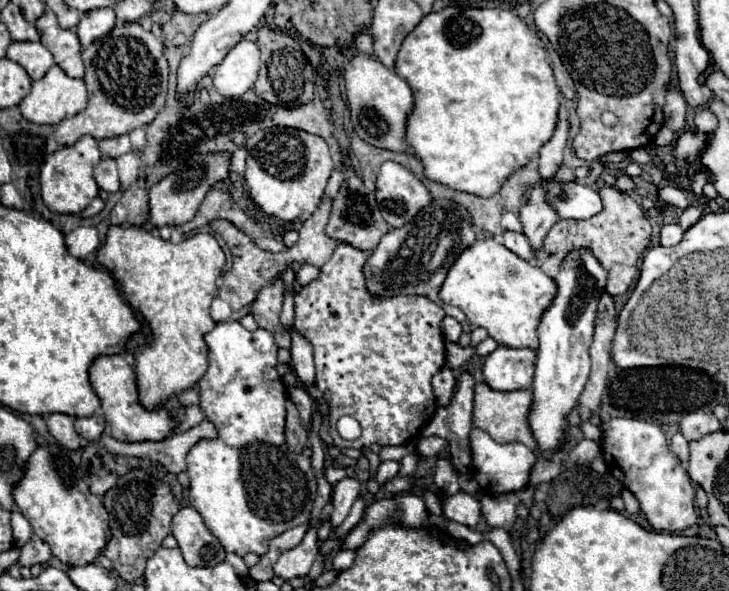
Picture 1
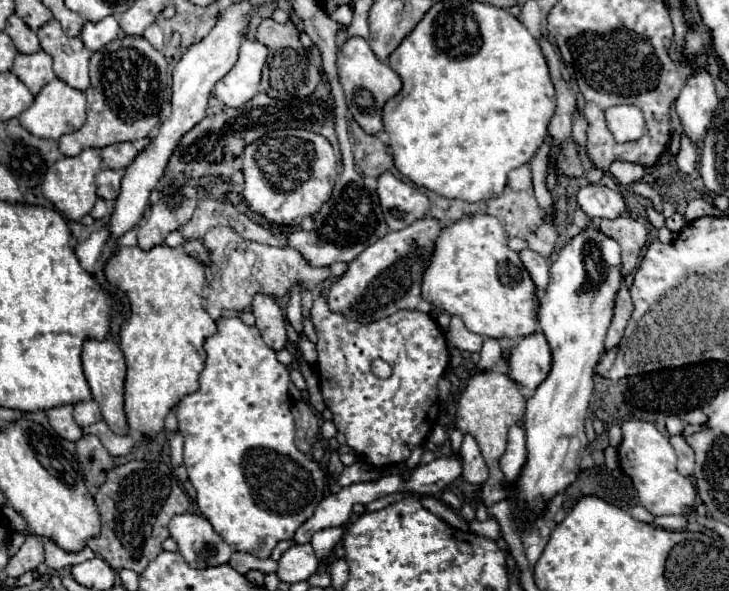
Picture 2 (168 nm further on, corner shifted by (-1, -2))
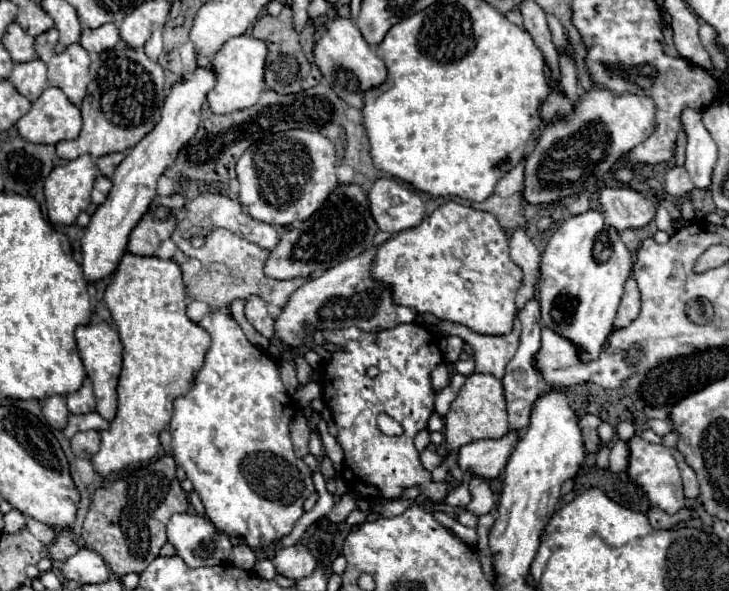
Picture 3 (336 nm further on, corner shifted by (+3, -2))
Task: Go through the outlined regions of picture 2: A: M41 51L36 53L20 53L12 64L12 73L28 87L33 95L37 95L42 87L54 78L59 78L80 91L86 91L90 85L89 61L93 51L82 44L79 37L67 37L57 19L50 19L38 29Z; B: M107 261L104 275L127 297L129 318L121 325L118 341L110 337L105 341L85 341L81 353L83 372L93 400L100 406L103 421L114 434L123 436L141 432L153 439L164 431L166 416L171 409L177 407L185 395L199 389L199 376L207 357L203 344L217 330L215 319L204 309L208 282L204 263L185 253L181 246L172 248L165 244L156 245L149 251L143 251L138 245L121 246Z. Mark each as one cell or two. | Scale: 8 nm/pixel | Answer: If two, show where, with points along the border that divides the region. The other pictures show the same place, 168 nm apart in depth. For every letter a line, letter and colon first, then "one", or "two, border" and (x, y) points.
A: two, border (41, 50), (44, 50), (51, 57), (52, 70), (56, 77)
B: two, border (118, 341), (118, 346), (126, 364), (123, 409), (128, 427), (132, 433)

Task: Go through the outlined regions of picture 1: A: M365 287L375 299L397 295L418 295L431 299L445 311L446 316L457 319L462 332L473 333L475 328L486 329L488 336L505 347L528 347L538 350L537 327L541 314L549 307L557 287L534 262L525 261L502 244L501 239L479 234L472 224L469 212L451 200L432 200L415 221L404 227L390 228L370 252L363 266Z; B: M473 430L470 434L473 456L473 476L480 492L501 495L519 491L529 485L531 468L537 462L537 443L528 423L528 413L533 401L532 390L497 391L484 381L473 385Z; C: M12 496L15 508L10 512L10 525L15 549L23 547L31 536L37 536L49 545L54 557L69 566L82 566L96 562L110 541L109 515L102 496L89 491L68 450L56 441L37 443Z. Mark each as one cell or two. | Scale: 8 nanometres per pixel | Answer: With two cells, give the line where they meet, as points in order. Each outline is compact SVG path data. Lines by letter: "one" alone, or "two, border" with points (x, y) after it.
A: two, border (479, 234), (453, 260), (438, 289), (438, 296), (444, 302), (456, 306), (474, 328)
B: two, border (474, 427), (481, 428), (496, 442), (520, 441), (535, 450)
C: two, border (15, 506), (29, 523), (31, 532), (34, 535)

